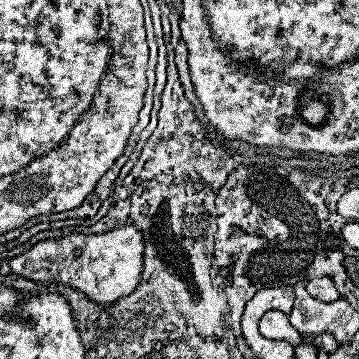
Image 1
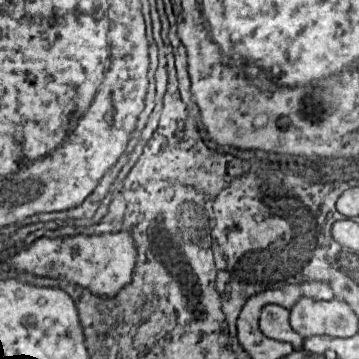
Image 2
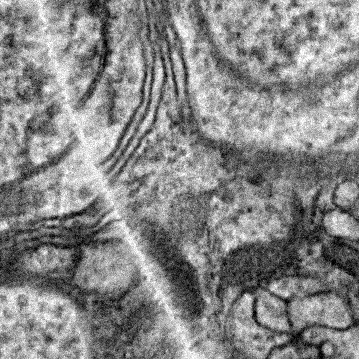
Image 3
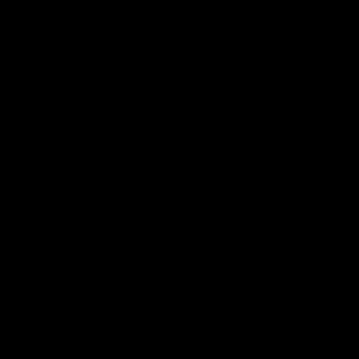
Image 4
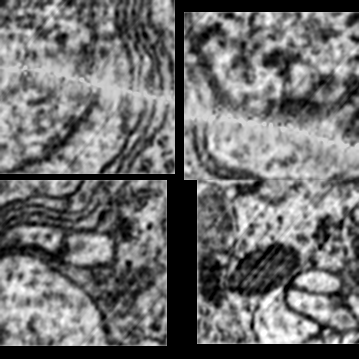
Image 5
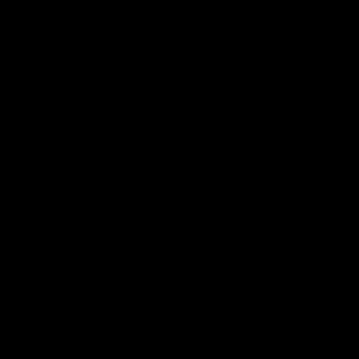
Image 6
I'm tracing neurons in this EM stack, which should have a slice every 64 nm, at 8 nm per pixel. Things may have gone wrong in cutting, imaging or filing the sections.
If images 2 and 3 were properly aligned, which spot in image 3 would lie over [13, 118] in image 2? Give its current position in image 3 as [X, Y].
[17, 125]

